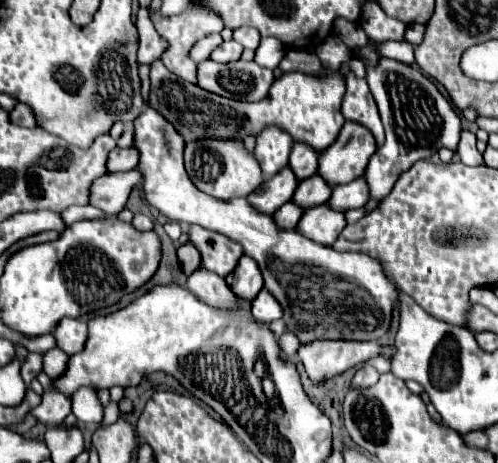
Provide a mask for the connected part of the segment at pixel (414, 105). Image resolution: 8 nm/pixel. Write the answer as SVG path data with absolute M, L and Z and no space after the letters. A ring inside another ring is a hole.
M383 57L377 67L367 67L367 83L379 107L385 127L385 143L377 149L375 157L371 157L363 177L369 187L369 199L381 201L393 189L399 175L415 161L429 159L443 147L457 151L461 119L455 107L439 93L437 85L423 75L419 65L405 65Z

